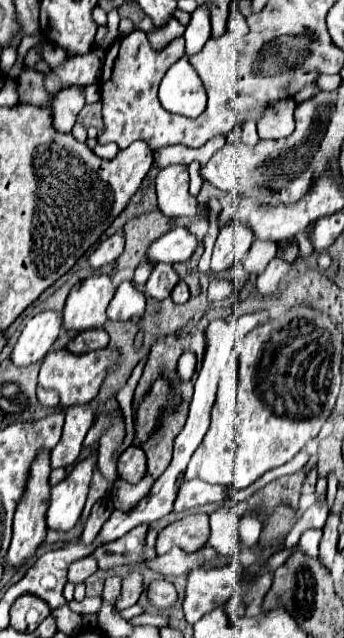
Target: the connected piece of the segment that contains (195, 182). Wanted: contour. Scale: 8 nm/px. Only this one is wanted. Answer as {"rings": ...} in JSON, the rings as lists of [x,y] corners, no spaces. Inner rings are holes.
{"rings":[[[192,162],[188,166],[188,170],[190,170],[190,194],[196,196],[200,192],[200,188],[202,188],[202,182],[204,182],[202,176],[200,176],[200,164]]]}

